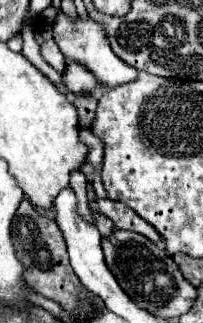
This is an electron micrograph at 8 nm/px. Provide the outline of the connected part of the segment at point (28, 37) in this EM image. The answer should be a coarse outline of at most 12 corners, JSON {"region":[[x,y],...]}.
{"region":[[23,28],[23,54],[65,96],[69,96],[61,74],[43,60],[33,30]]}

